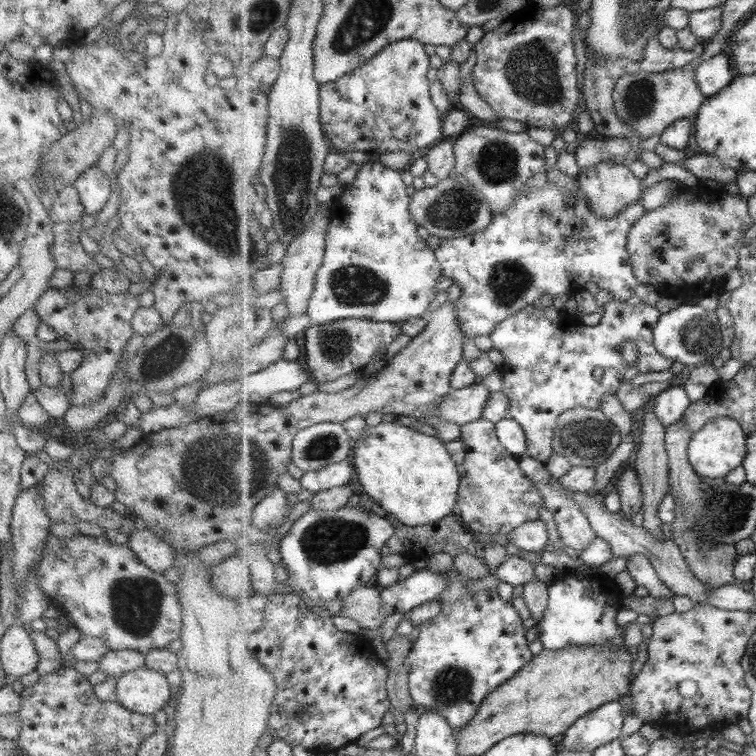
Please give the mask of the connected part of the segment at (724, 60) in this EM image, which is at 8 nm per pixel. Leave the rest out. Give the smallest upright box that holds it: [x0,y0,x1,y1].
[695,53,735,98]

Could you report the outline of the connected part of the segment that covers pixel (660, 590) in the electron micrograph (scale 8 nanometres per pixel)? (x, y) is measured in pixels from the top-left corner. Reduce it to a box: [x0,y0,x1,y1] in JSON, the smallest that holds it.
[625,554,675,600]

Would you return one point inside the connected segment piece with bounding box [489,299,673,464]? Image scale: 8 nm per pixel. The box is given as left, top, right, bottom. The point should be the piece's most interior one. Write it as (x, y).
(553, 363)

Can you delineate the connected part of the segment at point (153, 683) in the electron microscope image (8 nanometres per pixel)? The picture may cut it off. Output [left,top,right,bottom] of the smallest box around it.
[115,666,169,716]

